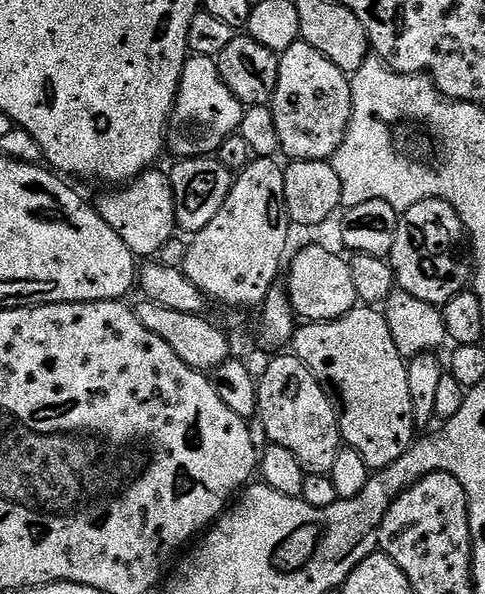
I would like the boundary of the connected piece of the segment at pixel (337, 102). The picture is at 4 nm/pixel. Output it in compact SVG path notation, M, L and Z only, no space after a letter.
M301 41L292 44L288 50L281 52L276 63L278 80L272 83L272 124L278 137L280 151L287 155L287 160L317 159L326 161L334 154L334 150L342 143L348 122L350 96L348 94L348 79L344 72L332 61L328 61L319 51Z

